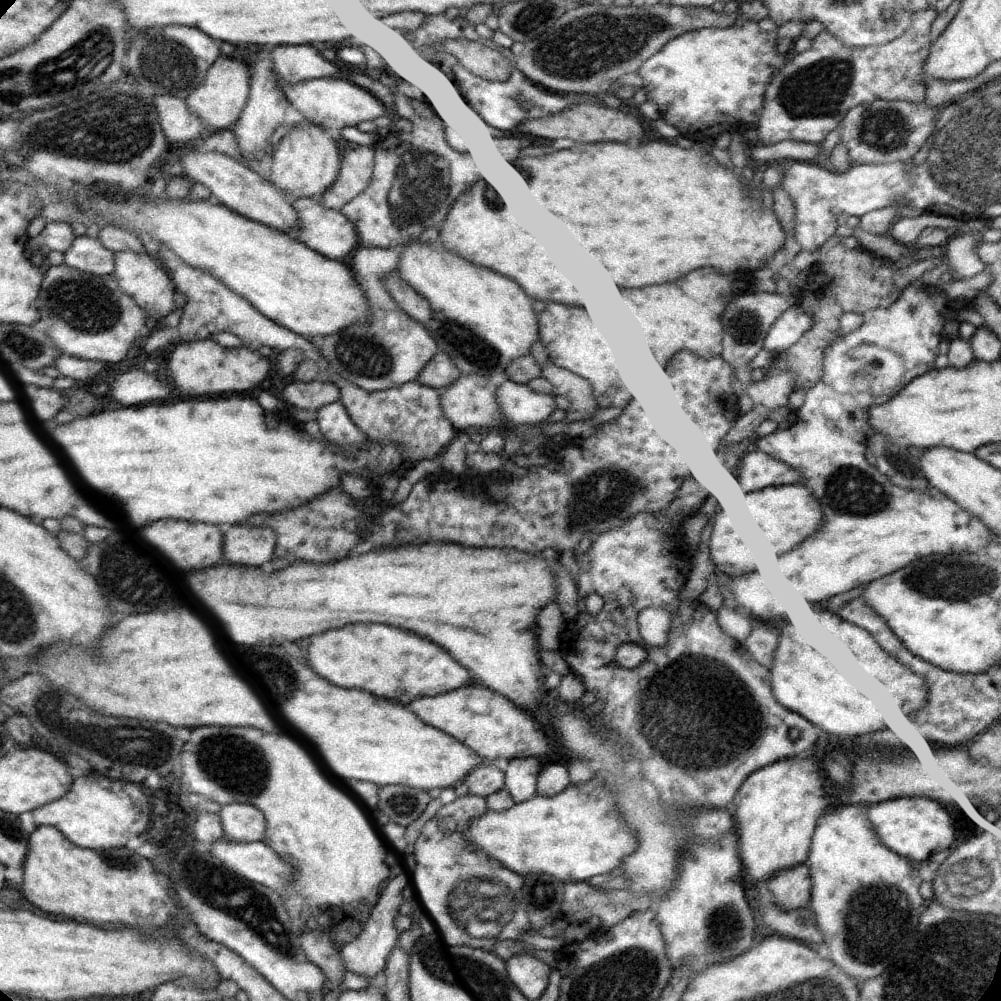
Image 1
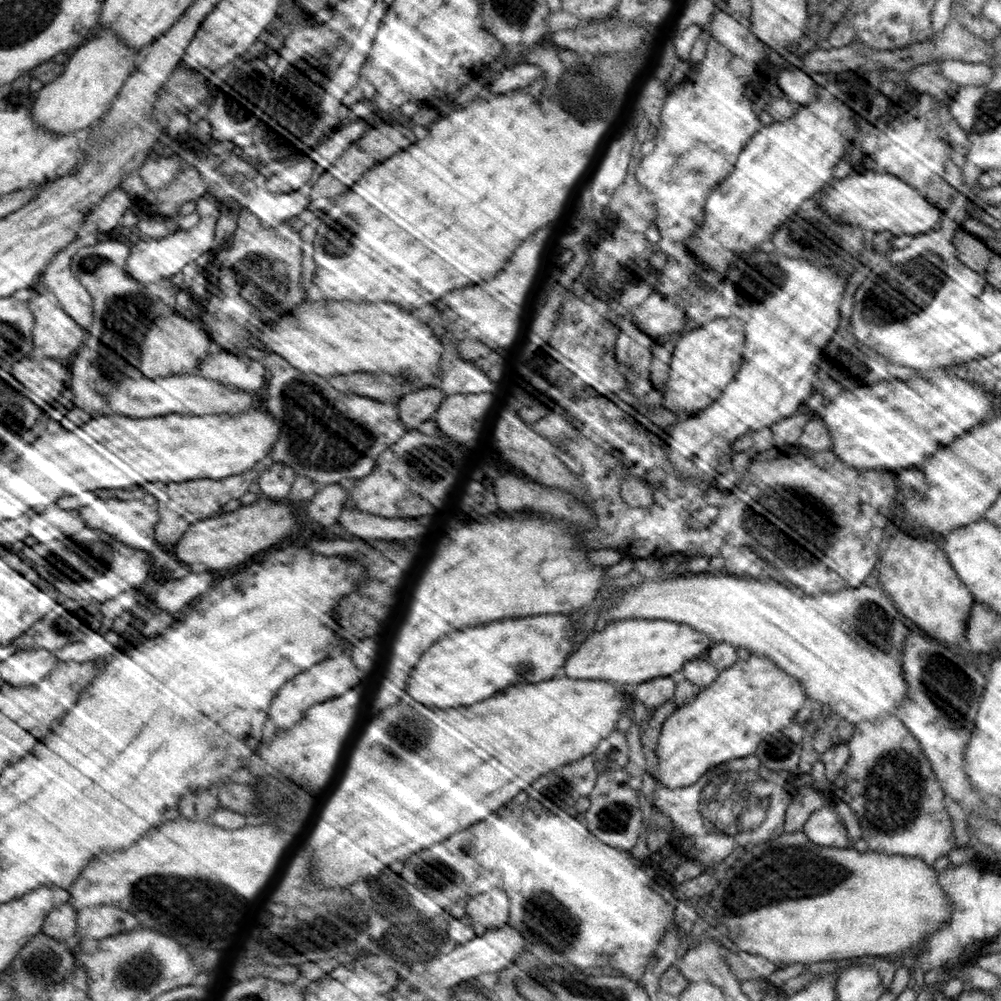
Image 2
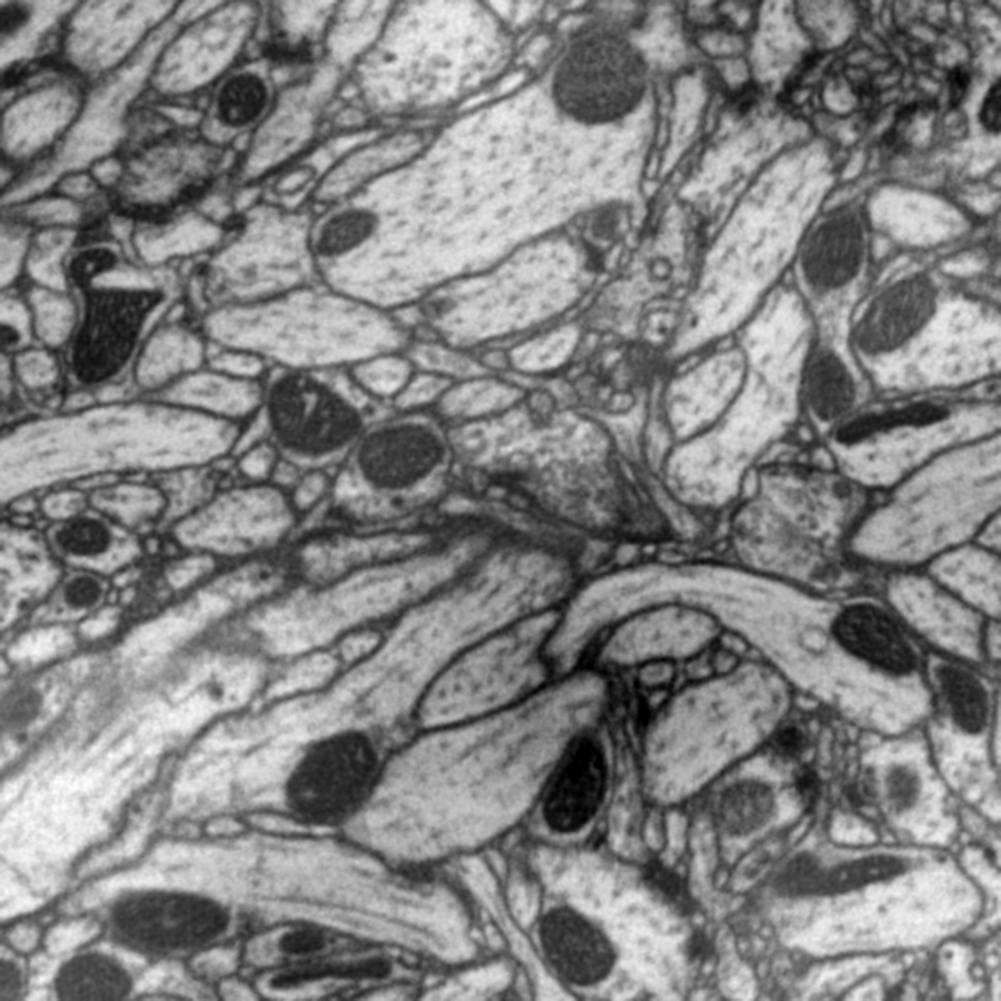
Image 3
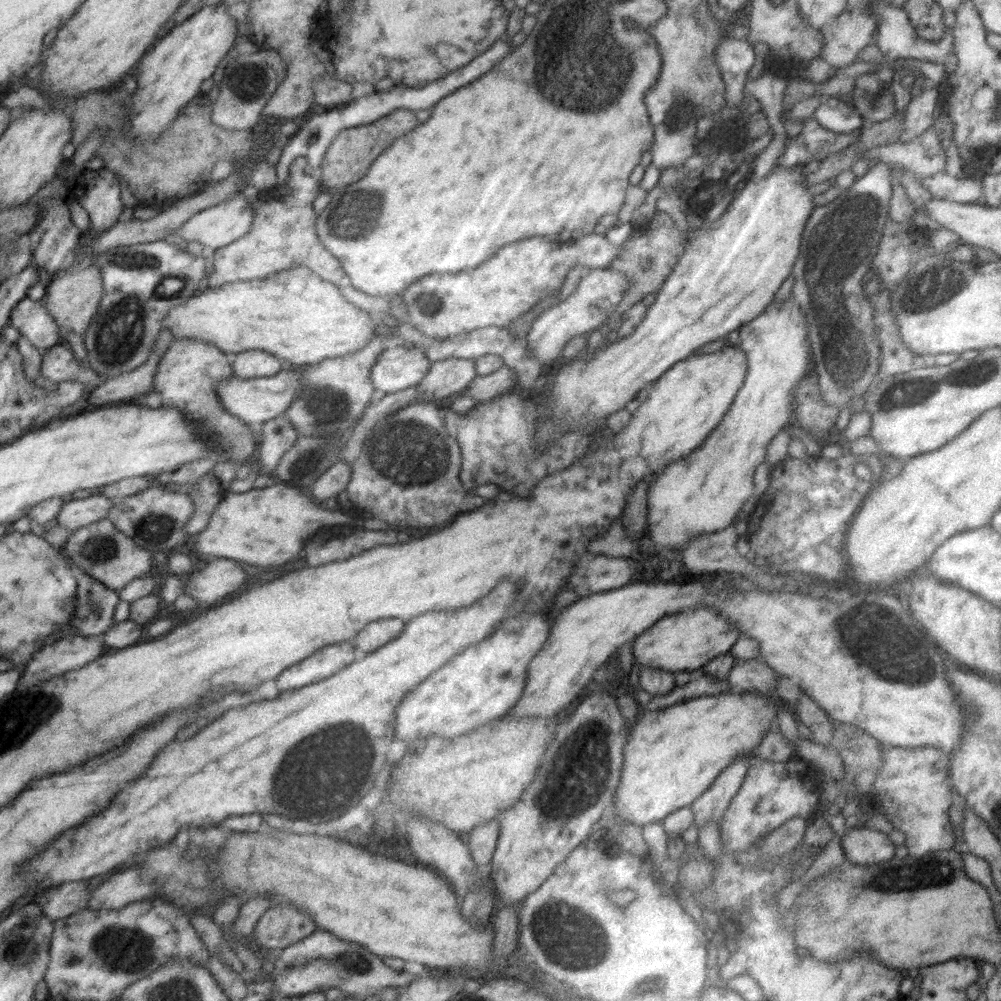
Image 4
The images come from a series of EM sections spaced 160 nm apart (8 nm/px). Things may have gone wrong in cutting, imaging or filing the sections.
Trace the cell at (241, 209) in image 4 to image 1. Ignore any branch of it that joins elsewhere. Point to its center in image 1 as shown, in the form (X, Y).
(329, 102)

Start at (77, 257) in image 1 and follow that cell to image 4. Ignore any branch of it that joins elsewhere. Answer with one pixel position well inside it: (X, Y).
(74, 515)

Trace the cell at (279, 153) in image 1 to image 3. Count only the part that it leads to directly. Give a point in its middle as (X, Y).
(173, 350)

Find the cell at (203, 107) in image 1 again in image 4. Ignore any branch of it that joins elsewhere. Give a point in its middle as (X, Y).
(71, 301)

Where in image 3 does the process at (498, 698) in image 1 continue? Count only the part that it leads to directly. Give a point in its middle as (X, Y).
(674, 631)

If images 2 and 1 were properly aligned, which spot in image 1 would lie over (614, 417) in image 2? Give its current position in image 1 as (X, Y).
(633, 531)

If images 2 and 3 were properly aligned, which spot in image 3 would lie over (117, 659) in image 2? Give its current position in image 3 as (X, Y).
(105, 640)

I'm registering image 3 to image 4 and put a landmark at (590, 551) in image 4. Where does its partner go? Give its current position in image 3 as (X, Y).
(592, 535)

